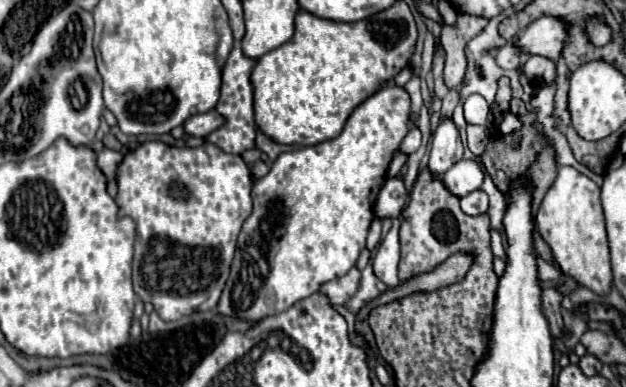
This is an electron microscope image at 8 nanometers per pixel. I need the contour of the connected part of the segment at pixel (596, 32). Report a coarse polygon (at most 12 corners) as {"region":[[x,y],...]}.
{"region":[[598,18],[588,22],[588,34],[596,46],[610,42],[610,28]]}

